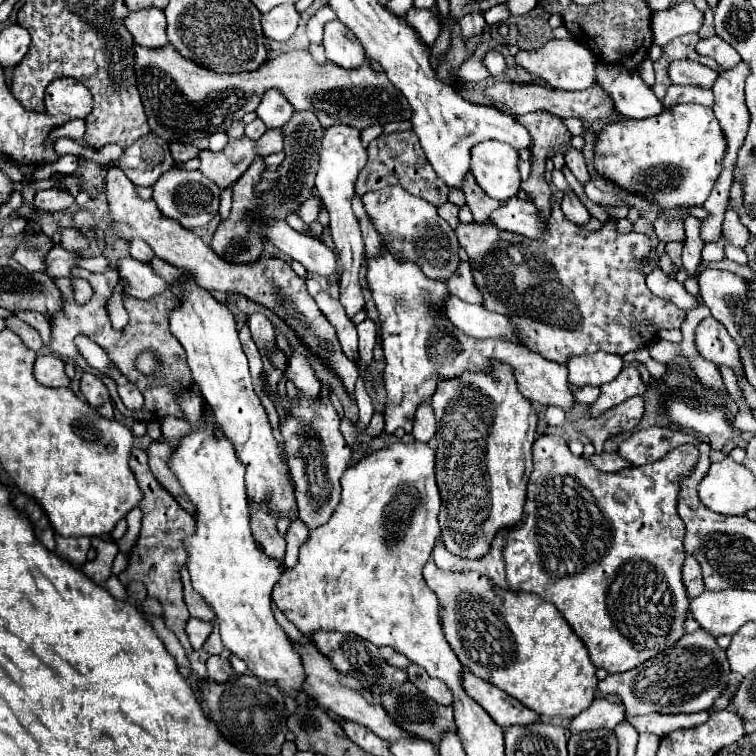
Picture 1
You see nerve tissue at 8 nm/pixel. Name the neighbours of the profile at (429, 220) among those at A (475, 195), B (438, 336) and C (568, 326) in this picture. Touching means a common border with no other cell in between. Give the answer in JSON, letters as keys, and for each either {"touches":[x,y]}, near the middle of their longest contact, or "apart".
{"A":"apart","B":{"touches":[411,261]},"C":{"touches":[456,236]}}

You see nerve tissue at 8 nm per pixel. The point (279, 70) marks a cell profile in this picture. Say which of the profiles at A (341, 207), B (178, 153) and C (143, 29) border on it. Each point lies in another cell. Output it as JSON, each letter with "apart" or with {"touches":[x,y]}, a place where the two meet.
{"A":{"touches":[344,124]},"B":{"touches":[181,141]},"C":{"touches":[150,47]}}

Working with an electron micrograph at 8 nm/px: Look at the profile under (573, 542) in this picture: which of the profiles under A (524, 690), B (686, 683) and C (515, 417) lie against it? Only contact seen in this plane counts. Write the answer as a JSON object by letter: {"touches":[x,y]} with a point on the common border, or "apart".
{"A":{"touches":[524,592]},"B":{"touches":[649,658]},"C":{"touches":[503,528]}}

